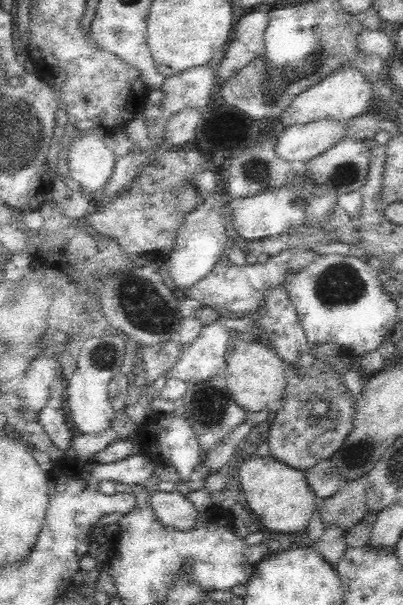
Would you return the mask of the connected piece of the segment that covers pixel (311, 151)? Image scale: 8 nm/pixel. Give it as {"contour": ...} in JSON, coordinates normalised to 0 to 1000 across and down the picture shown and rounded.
{"contour":[[[784,200],[759,207],[720,207],[710,210],[680,250],[695,263],[730,269],[734,276],[754,276],[754,269],[774,266],[779,260],[799,256],[854,226],[859,200]]]}

